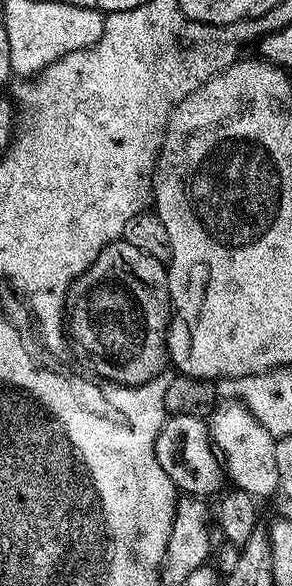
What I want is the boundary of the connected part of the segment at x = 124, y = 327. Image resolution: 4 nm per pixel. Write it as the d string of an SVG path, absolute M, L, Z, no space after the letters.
M117 240L102 248L94 264L73 278L62 314L71 345L73 342L84 353L103 381L141 386L165 373L170 362L168 324L172 317L168 271L165 263L146 256L134 244Z

